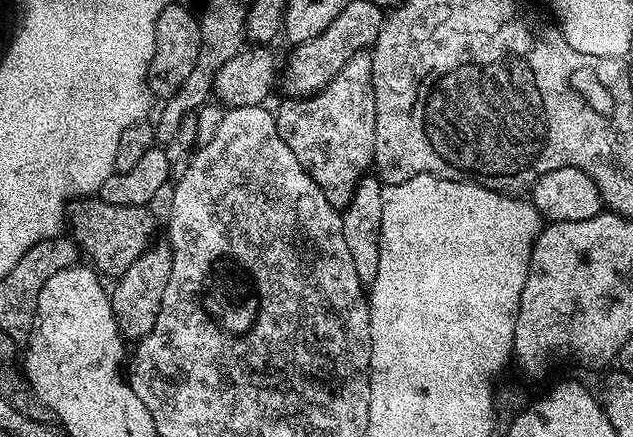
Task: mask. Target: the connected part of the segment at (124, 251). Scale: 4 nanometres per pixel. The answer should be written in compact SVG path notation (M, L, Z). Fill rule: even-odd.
M98 198L84 199L79 206L80 208L75 212L75 217L73 217L74 212L70 217L69 228L72 228L70 231L73 233L73 239L85 253L86 259L88 256L92 260L90 263L96 273L102 274L104 277L106 277L105 275L111 276L110 278L123 276L125 270L129 270L129 266L133 266L133 262L137 262L137 258L141 258L145 249L151 247L153 243L151 235L155 232L155 220L147 213L148 209L146 207L113 206L109 202Z

